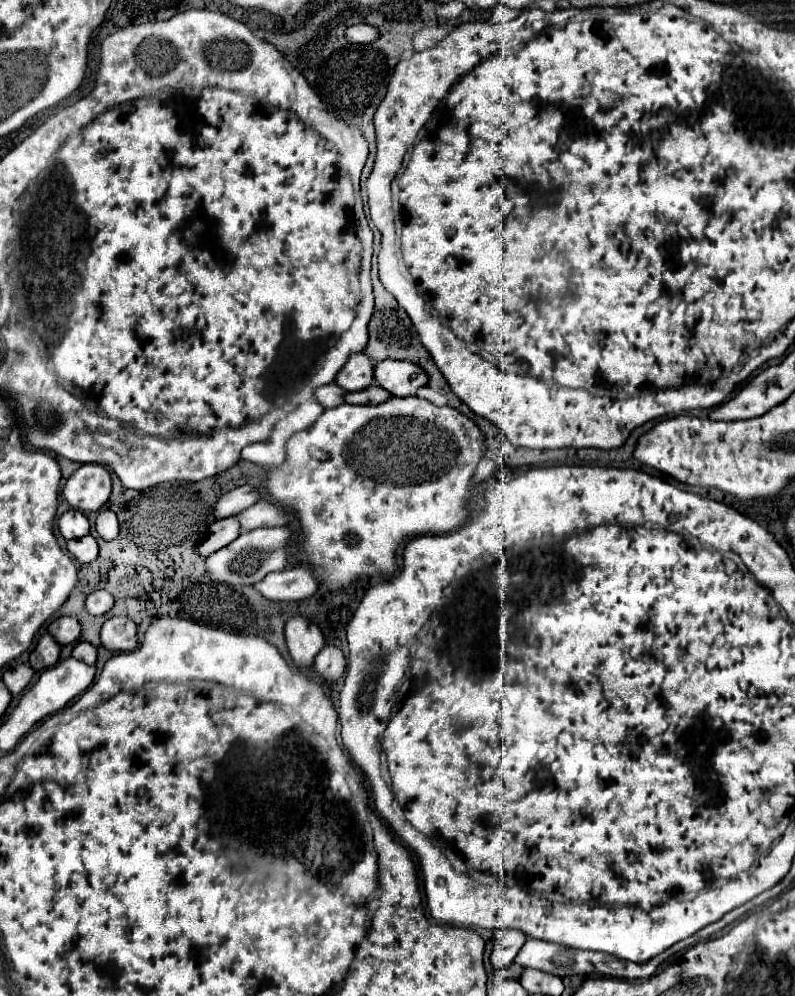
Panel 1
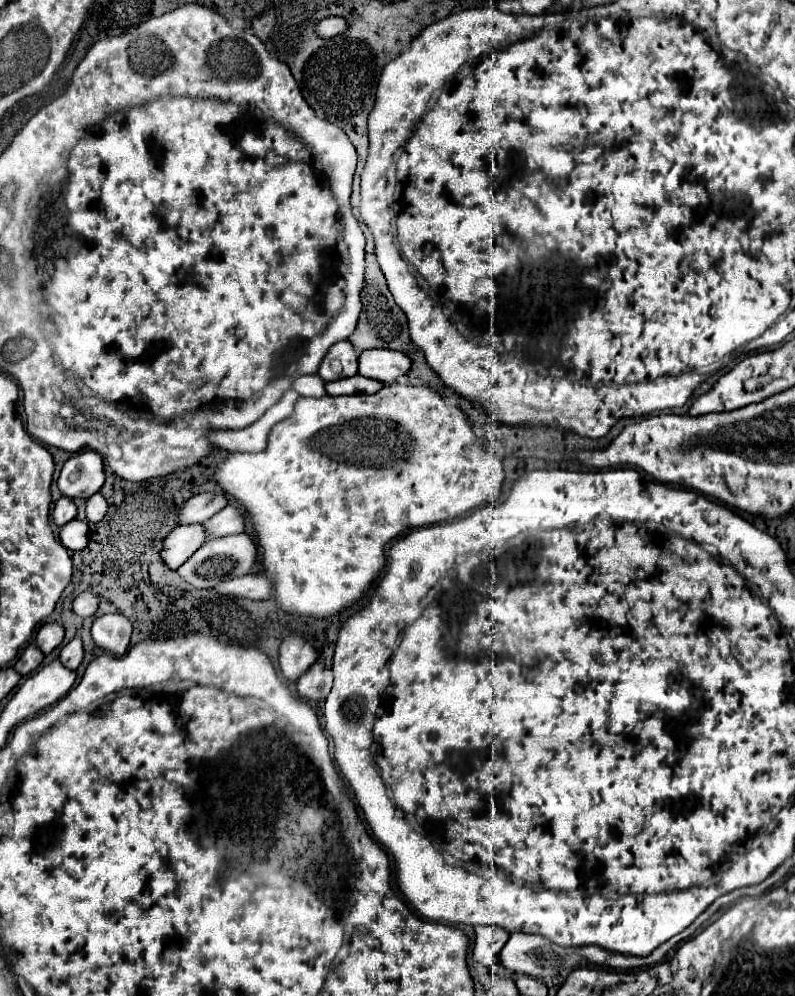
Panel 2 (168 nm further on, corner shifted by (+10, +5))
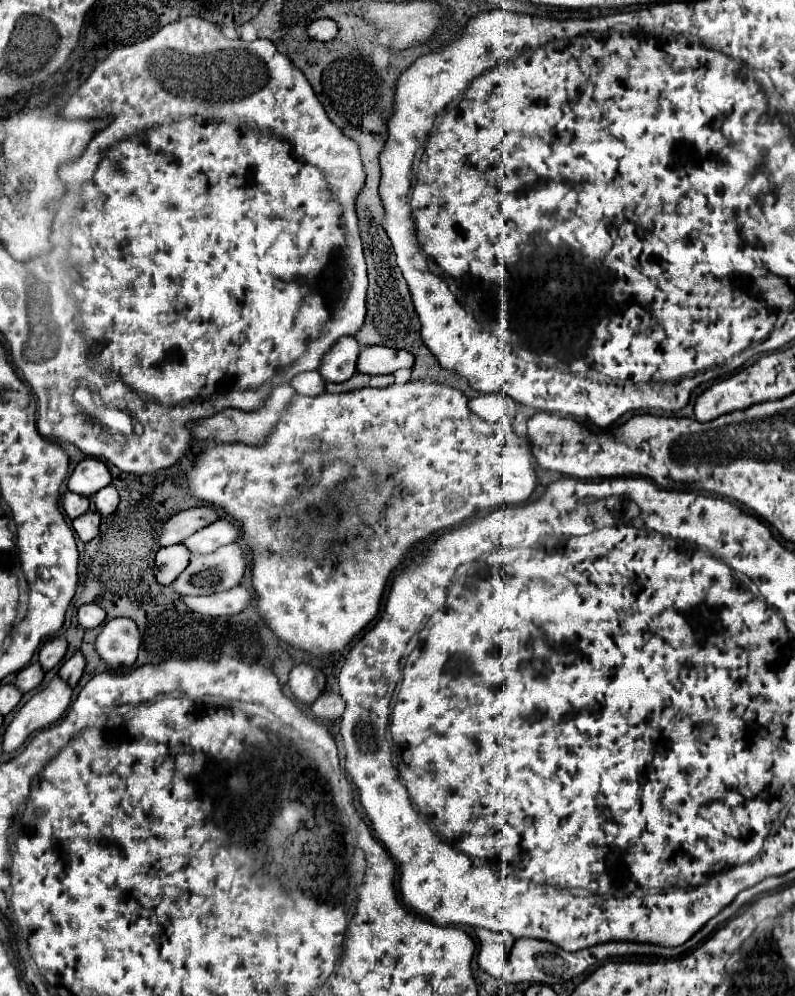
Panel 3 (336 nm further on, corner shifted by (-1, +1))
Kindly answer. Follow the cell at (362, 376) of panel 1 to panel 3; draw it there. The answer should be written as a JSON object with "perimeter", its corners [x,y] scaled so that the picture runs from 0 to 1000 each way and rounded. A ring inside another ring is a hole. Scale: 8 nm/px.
{"perimeter":[[[429,338],[419,350],[406,358],[404,377],[416,385],[431,385],[449,374],[449,358],[454,348],[444,338]]]}

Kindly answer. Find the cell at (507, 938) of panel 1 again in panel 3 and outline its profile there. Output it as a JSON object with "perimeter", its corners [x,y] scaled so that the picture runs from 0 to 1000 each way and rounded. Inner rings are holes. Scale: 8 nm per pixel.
{"perimeter":[[[600,933],[600,941],[605,945],[605,953],[600,961],[603,969],[620,981],[630,981],[648,943],[638,937],[620,937],[615,933]]]}

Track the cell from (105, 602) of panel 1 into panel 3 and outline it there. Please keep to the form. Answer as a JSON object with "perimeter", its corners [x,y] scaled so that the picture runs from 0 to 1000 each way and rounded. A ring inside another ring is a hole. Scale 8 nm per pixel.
{"perimeter":[[[102,607],[97,613],[97,619],[99,619],[102,630],[117,632],[132,623],[132,613],[125,607]]]}

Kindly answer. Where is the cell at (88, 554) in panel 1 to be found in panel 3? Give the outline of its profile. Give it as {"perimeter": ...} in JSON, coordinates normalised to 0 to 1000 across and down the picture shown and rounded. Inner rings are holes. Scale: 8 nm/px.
{"perimeter":[[[109,513],[107,517],[102,517],[92,523],[92,531],[97,533],[97,537],[104,545],[112,545],[114,541],[119,541],[125,537],[125,525],[127,525],[125,515]]]}

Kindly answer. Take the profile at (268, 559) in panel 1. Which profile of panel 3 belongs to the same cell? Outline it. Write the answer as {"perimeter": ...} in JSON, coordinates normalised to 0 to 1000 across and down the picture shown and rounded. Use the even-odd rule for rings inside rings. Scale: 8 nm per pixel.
{"perimeter":[[[283,547],[263,557],[245,557],[220,581],[218,591],[228,597],[265,597],[296,589],[311,571],[311,555],[298,547]]]}

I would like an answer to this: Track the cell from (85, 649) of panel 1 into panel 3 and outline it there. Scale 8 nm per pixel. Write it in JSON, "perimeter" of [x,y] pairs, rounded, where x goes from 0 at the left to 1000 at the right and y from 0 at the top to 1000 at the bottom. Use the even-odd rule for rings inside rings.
{"perimeter":[[[97,654],[87,664],[82,664],[74,672],[74,680],[82,682],[89,690],[94,690],[104,678],[104,672],[107,672],[107,660],[102,654]]]}

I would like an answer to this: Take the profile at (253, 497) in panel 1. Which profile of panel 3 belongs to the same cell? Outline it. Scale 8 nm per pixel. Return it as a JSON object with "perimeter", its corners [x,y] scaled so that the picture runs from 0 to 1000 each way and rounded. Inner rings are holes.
{"perimeter":[[[250,507],[250,509],[240,509],[235,513],[228,513],[205,527],[205,537],[203,537],[200,545],[205,549],[230,545],[235,539],[240,539],[240,535],[248,535],[250,531],[265,527],[273,521],[275,521],[273,511],[268,511],[263,507]]]}

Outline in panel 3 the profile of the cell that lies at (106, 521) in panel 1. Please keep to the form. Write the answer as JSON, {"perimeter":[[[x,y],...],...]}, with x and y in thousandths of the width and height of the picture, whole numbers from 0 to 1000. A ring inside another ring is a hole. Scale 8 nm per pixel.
{"perimeter":[[[135,487],[132,491],[127,491],[122,497],[119,497],[119,507],[122,507],[122,513],[130,517],[130,519],[137,519],[147,507],[150,507],[150,495],[142,487]]]}

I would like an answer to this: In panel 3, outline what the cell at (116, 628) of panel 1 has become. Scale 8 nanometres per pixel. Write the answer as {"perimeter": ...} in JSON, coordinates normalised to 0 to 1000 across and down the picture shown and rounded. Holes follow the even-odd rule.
{"perimeter":[[[150,619],[130,628],[130,634],[122,640],[122,656],[140,672],[162,672],[177,648],[177,638],[167,623]]]}

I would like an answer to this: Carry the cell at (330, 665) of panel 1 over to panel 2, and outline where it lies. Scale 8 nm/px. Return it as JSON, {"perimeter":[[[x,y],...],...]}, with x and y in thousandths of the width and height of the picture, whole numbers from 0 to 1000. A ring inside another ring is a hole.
{"perimeter":[[[403,664],[392,668],[377,682],[375,682],[375,698],[380,702],[405,704],[413,700],[418,692],[418,674],[410,672]]]}

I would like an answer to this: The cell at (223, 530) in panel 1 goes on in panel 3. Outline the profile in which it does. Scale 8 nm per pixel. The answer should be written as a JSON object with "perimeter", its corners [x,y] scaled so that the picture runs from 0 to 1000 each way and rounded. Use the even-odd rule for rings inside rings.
{"perimeter":[[[230,545],[205,549],[195,559],[197,583],[203,587],[215,587],[225,579],[225,575],[235,569],[238,561],[240,561],[240,555],[238,555],[238,551],[230,551]]]}

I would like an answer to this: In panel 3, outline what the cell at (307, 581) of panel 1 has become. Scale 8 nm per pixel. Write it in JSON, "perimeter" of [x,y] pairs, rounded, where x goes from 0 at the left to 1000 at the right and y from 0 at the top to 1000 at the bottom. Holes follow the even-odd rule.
{"perimeter":[[[298,587],[288,593],[268,595],[260,599],[230,599],[233,607],[248,615],[265,617],[265,619],[286,619],[303,615],[311,607],[318,605],[318,593]]]}

